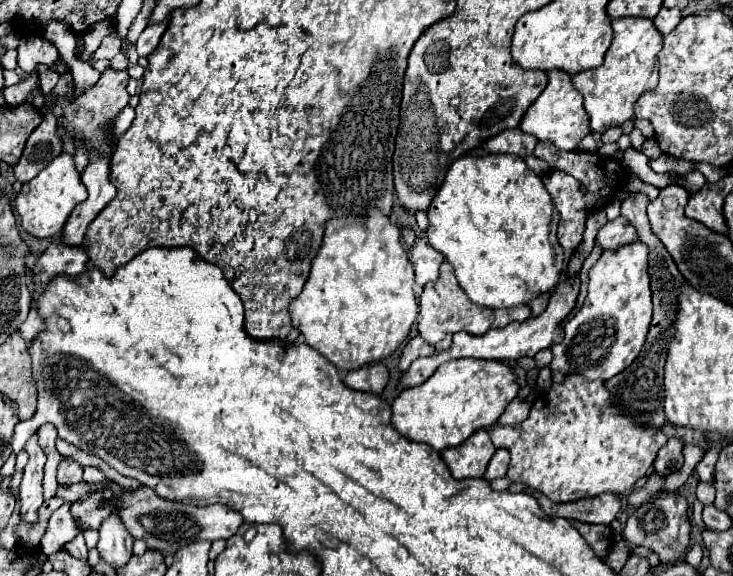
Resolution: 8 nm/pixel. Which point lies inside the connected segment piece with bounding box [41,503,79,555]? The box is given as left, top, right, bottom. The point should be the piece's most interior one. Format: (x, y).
(62, 529)

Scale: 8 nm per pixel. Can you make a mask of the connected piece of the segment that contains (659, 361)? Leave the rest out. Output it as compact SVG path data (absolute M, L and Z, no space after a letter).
M633 193L627 197L627 201L623 201L621 205L621 215L637 229L639 241L643 241L649 247L649 277L651 277L651 291L653 291L653 321L651 321L651 329L647 333L647 341L639 353L639 357L635 359L635 363L631 363L631 367L627 367L627 371L615 375L613 379L609 379L605 383L607 391L613 395L615 399L615 409L621 411L621 415L627 415L629 419L633 419L635 423L649 423L649 427L663 427L665 425L665 413L663 413L663 365L667 359L667 349L671 343L671 337L675 333L675 317L677 317L677 307L679 307L679 293L683 289L683 275L679 273L675 261L671 259L671 255L667 253L667 249L663 247L663 243L657 239L657 235L651 231L649 223L647 223L647 207L649 199L641 193Z

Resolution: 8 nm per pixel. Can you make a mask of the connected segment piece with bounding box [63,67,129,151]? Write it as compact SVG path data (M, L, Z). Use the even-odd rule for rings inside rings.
M107 67L101 75L101 79L97 81L97 85L93 85L91 89L87 89L83 95L79 95L77 99L73 99L67 107L65 107L65 115L63 115L63 125L67 127L67 131L73 137L83 137L87 141L87 147L97 147L103 151L109 151L109 143L107 143L107 123L129 103L129 93L125 91L125 85L129 81L129 73L127 69L117 71L113 67Z

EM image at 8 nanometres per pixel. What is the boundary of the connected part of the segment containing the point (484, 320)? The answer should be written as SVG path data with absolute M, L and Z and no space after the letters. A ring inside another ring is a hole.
M449 271L449 297L441 295L441 285L439 283L427 283L419 295L419 319L417 319L417 329L421 333L421 337L435 347L437 353L447 351L447 347L451 347L453 343L453 335L457 331L467 331L471 335L483 335L491 329L503 329L505 325L513 323L513 321L521 321L525 317L529 317L531 309L529 305L519 305L519 307L511 307L511 309L489 309L489 307L479 307L475 303L471 303L467 299L467 295L463 293L463 289L459 287L457 279L453 279L451 271Z

